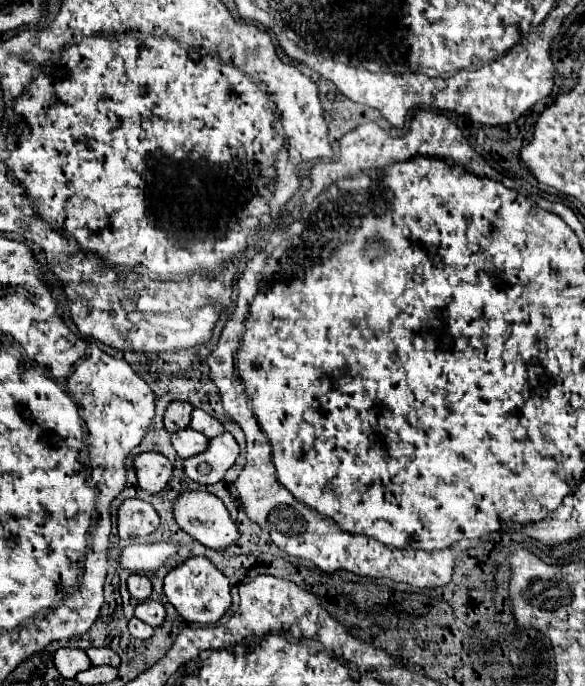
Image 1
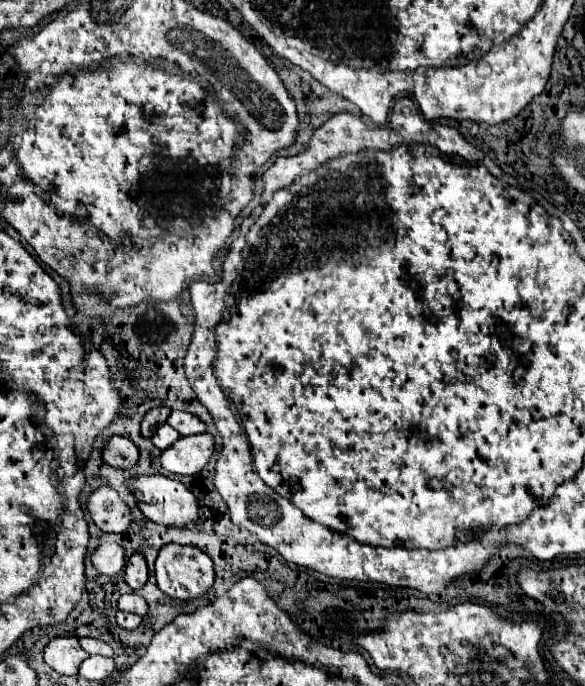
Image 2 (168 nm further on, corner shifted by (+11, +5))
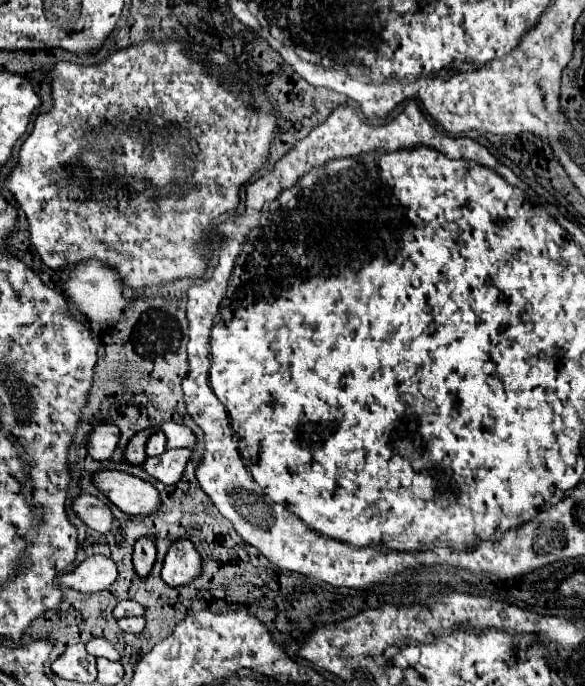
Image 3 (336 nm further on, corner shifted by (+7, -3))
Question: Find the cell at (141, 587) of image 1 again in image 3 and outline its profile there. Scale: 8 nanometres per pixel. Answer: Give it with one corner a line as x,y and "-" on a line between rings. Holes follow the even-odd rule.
142,537
134,545
134,569
140,579
146,579
146,575
152,571
156,559
156,543
152,537

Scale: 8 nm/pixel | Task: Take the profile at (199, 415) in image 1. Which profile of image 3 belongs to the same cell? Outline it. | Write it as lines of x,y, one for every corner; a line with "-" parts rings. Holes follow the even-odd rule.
166,421
164,425
160,425
160,429
164,431
166,439
168,439
168,449
176,449
176,447
196,447
196,435
182,423
174,423
174,421

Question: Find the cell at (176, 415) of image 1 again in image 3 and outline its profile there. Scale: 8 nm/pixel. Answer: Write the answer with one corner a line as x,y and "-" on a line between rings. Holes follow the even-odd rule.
158,425
156,427
152,427
152,429
144,429
144,431
140,431
140,433
136,433
132,439
130,439
130,443
128,443
128,447
126,447
126,453
124,453
124,457
126,457
126,461
128,463
144,463
144,459
146,459
146,441
148,441
148,437
156,431
156,429
160,429

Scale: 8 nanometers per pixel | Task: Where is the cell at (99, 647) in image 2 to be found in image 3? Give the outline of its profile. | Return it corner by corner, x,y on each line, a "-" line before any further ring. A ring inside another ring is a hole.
92,639
92,641
88,641
86,643
86,649
88,649
88,653
90,655
94,655
94,657
106,657
106,659
110,659
110,661
118,661
118,653
116,653
116,649
106,641
106,639

